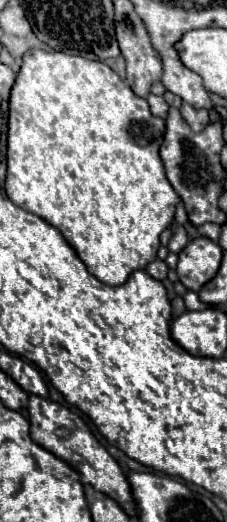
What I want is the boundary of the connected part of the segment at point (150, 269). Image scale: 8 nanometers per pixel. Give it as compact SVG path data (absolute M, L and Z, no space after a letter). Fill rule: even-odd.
M156 258L154 262L150 262L150 264L146 266L146 272L148 272L152 278L156 278L156 280L164 280L166 274L168 274L168 266L166 266L164 260Z

